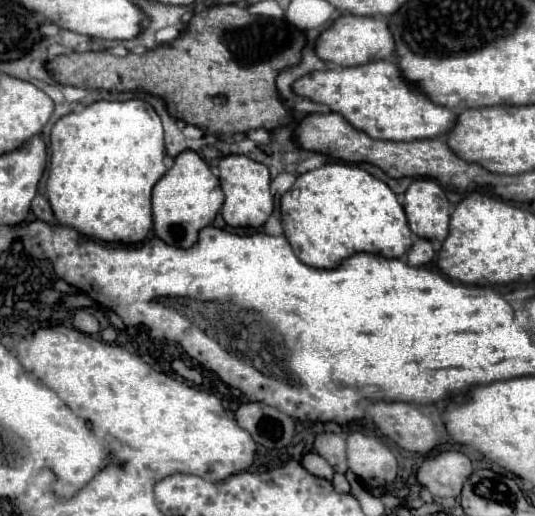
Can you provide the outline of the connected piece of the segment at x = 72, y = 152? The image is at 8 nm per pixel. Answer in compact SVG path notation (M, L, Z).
M140 99L96 101L80 113L68 113L56 121L50 135L48 201L60 225L78 229L82 235L125 245L140 244L152 227L150 193L156 181L166 173L164 133L154 107Z

